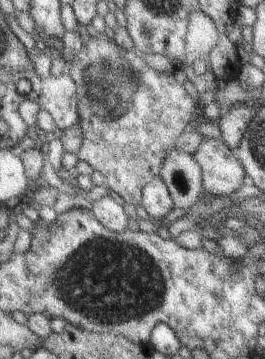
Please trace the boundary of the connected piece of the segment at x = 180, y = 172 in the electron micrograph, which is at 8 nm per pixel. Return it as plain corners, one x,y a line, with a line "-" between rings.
174,149
166,159
161,177
173,193
175,206
190,209
204,195
204,173
194,155

